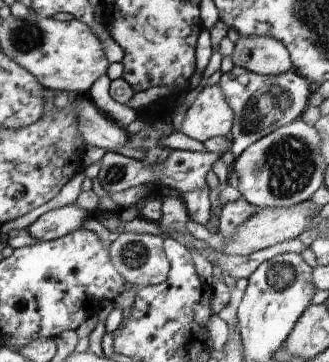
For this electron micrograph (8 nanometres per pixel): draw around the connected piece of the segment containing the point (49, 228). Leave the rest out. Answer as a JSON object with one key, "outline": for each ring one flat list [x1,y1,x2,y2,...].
{"outline":[[68,205,43,214,28,232,39,241,61,239,80,230,92,215,76,205]]}

